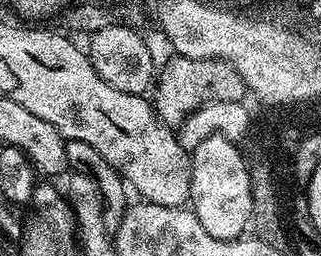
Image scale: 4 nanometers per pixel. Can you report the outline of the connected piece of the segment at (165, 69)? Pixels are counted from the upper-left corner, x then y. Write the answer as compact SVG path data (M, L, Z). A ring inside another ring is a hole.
M174 56L158 72L153 87L153 106L162 122L169 127L176 127L185 121L187 115L207 103L239 101L246 93L242 77L225 60L195 60Z

